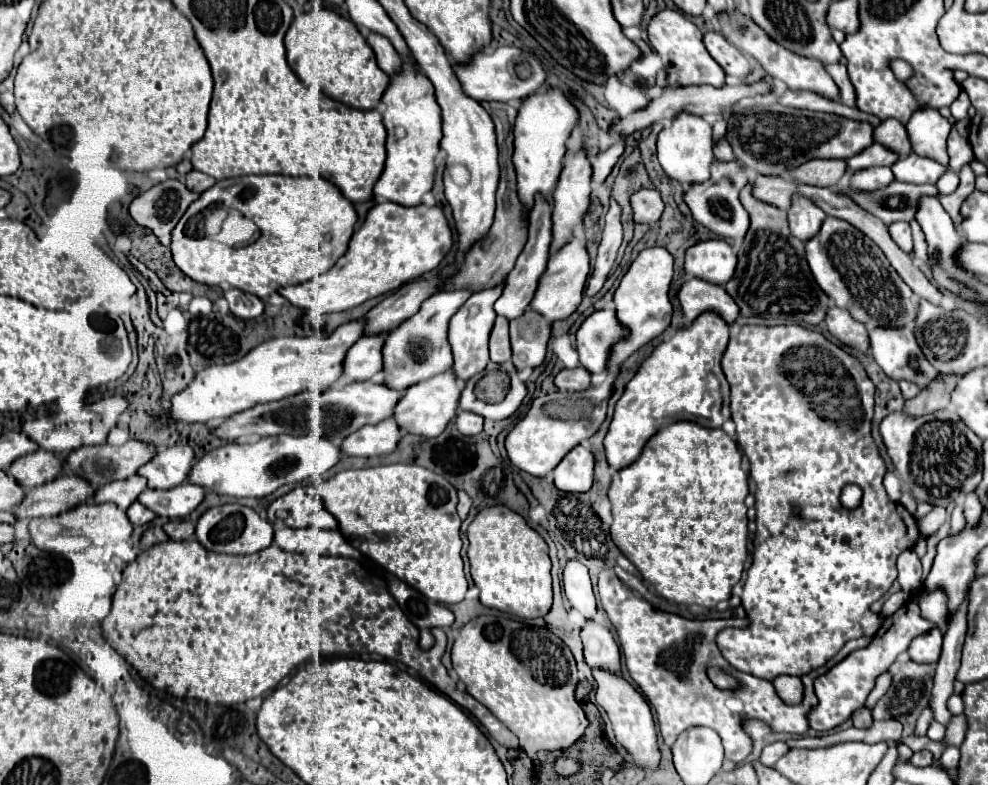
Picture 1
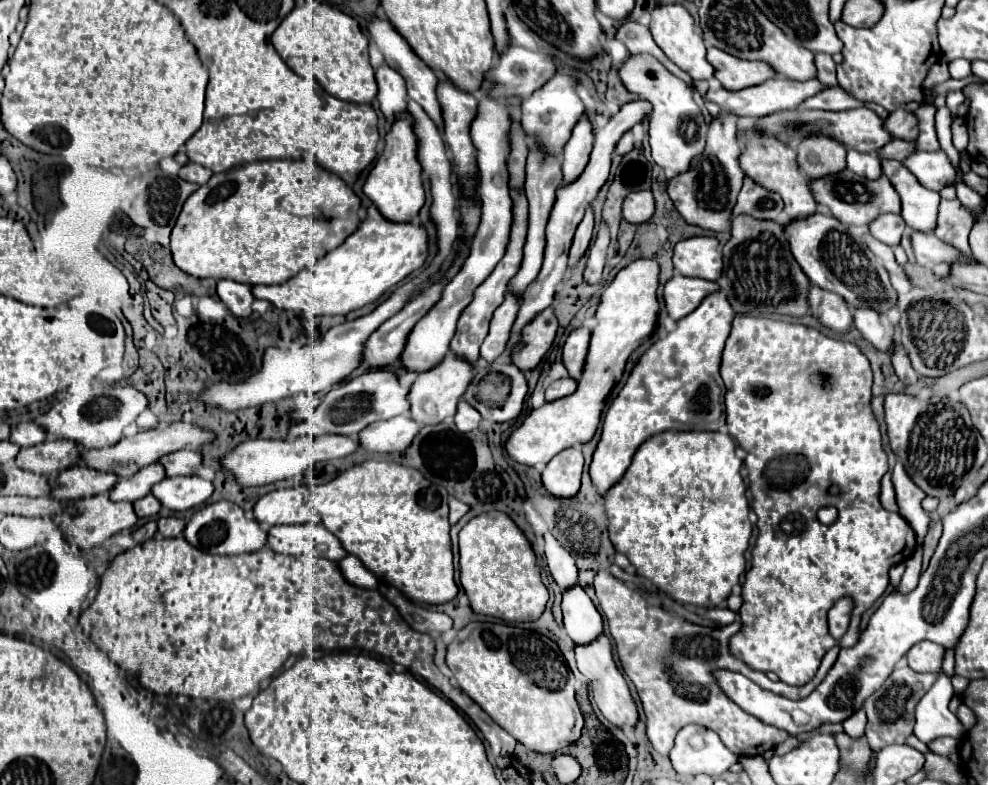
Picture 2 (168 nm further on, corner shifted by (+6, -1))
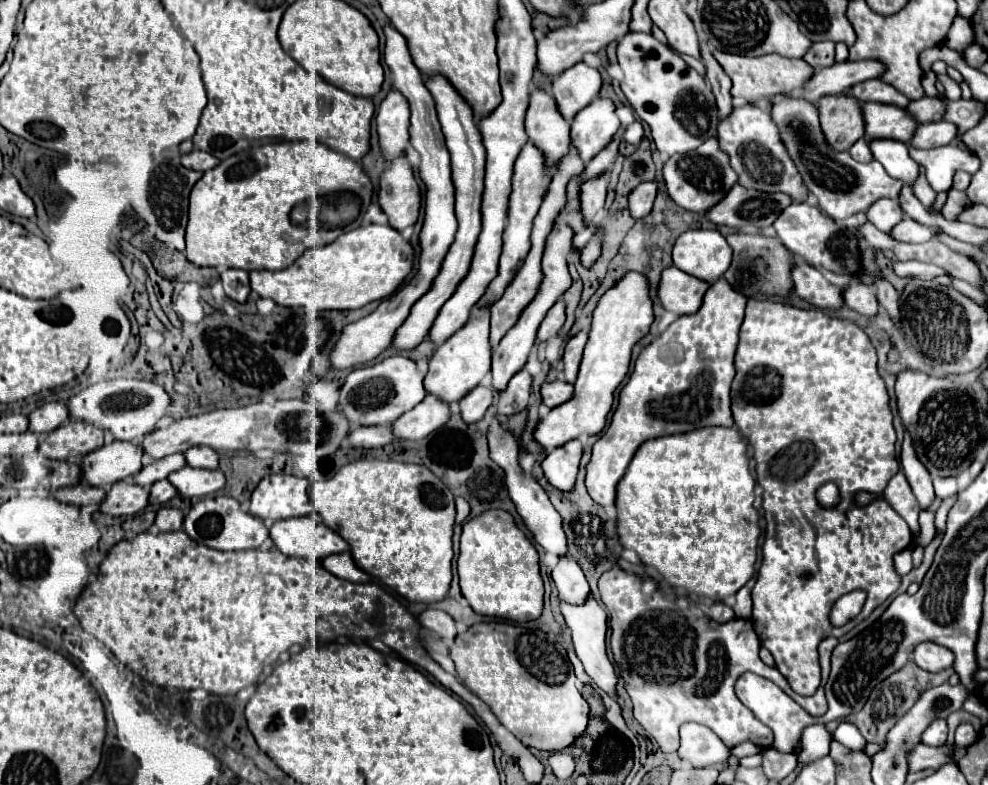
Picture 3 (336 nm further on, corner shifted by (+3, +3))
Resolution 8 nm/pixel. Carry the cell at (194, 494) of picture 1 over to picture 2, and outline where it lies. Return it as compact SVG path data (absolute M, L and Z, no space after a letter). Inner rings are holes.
M178 476L164 478L152 486L152 496L168 510L184 512L194 506L204 504L214 492L212 482L198 476Z

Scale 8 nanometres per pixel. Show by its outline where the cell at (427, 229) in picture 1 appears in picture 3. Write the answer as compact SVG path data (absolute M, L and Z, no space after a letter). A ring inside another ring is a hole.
M369 224L369 226L359 226L353 232L341 234L335 242L311 248L303 252L291 266L285 270L253 270L251 276L251 288L257 292L261 298L271 298L279 306L303 306L309 310L353 310L353 308L363 308L365 304L373 300L383 300L391 296L399 284L409 276L413 266L413 248L407 240L401 238L401 234L391 228L391 226L379 226L379 224Z

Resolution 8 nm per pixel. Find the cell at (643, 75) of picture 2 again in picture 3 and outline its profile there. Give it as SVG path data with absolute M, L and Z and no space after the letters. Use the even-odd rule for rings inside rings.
M627 32L623 40L617 44L617 62L625 74L621 82L621 90L627 96L629 104L633 106L635 114L649 124L651 136L655 140L655 146L663 154L685 154L701 146L707 138L715 136L717 132L717 110L715 110L715 96L705 82L705 78L685 64L685 60L667 44L661 44L651 34L645 32Z

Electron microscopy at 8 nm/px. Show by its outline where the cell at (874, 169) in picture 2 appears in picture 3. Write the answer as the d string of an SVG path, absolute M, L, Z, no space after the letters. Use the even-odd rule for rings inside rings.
M857 140L853 146L851 146L851 150L849 150L849 154L853 156L853 160L859 160L859 162L871 162L873 160L873 154L871 154L871 150L869 150L869 144L867 144L867 140Z

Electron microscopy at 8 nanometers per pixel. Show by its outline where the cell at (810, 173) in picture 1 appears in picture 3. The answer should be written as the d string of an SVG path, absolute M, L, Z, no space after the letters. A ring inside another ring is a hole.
M849 94L823 96L819 100L819 118L825 138L835 150L849 150L865 134L861 102Z

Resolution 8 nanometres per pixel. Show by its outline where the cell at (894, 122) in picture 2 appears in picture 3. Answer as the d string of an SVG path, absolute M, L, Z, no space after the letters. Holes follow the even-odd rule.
M939 94L939 96L923 96L919 100L913 100L909 106L907 106L909 114L919 122L937 122L945 116L945 94Z

